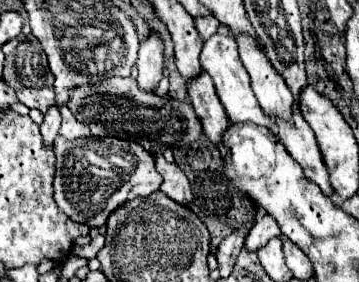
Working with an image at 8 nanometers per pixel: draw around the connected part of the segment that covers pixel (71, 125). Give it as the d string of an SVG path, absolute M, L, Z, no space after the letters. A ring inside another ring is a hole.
M58 107L60 115L62 115L62 127L60 127L60 135L64 135L66 139L76 139L76 137L88 137L88 125L80 123L72 111L68 107Z

